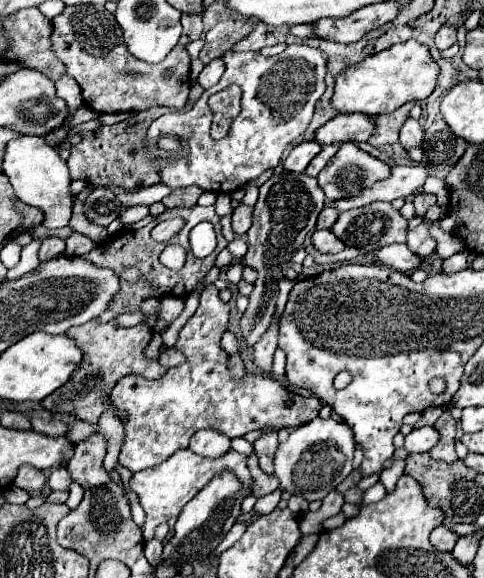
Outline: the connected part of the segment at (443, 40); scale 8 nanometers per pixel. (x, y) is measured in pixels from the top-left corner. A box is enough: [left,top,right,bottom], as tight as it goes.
[435,26,457,50]

